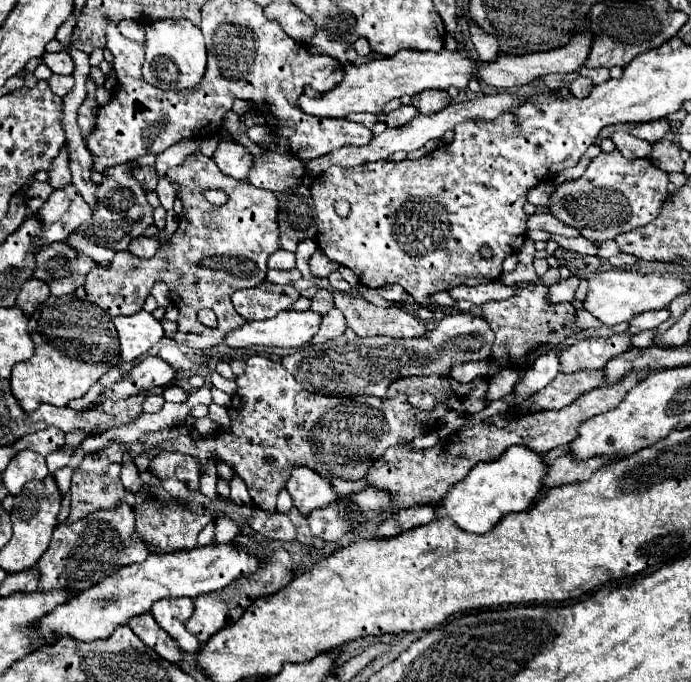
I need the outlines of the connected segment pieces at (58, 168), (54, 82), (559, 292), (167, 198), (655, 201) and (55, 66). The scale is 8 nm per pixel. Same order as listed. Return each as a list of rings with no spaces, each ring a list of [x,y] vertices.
[[[67,144],[61,148],[59,156],[53,160],[49,168],[49,184],[53,188],[63,188],[71,182],[71,170],[69,170],[69,148]]]
[[[51,76],[49,86],[51,86],[53,94],[63,98],[65,94],[69,94],[73,90],[73,76]]]
[[[577,276],[560,280],[549,288],[549,302],[573,302],[577,286],[579,286]]]
[[[161,176],[159,178],[159,184],[157,184],[157,196],[159,196],[159,200],[161,200],[161,206],[165,208],[165,210],[171,210],[173,208],[173,202],[175,202],[175,198],[179,196],[179,184],[175,184],[175,182],[171,182],[171,178],[169,176]]]
[[[619,150],[601,152],[597,158],[591,160],[591,164],[587,166],[585,174],[579,180],[567,180],[567,182],[555,186],[555,192],[549,196],[547,212],[553,214],[563,224],[577,228],[581,232],[581,236],[587,238],[589,242],[601,244],[605,240],[613,240],[617,234],[631,232],[633,228],[645,226],[651,220],[655,220],[655,216],[659,214],[659,208],[661,208],[661,200],[667,194],[667,184],[669,184],[667,174],[663,170],[659,170],[657,166],[653,166],[647,158],[629,160]]]
[[[55,52],[55,54],[45,54],[43,62],[53,70],[53,74],[73,74],[75,62],[69,52]]]

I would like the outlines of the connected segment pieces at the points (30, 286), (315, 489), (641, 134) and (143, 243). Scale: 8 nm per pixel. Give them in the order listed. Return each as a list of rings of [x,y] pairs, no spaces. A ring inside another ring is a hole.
[[[29,278],[17,296],[17,306],[29,316],[47,298],[49,286],[45,286],[45,282],[37,282],[37,278]]]
[[[297,466],[291,470],[291,478],[287,482],[287,492],[293,498],[293,504],[297,510],[307,516],[311,510],[323,508],[331,502],[335,502],[339,496],[333,490],[331,482],[327,478],[321,478],[315,470],[309,470],[307,466]]]
[[[657,120],[657,122],[645,122],[645,124],[641,124],[641,126],[633,126],[631,134],[653,144],[653,142],[665,138],[667,130],[669,130],[667,120]]]
[[[141,236],[141,238],[133,238],[133,242],[129,244],[129,252],[133,252],[139,258],[151,258],[159,248],[159,238],[157,236]]]

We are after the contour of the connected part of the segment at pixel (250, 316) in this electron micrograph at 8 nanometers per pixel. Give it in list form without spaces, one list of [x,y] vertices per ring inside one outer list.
[[[261,284],[249,290],[237,290],[231,298],[235,310],[245,320],[267,320],[281,310],[289,310],[289,306],[299,298],[299,292],[293,286]]]

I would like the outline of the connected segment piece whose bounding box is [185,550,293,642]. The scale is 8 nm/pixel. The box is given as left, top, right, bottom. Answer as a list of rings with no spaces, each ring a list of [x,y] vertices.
[[[277,550],[267,560],[269,560],[269,566],[263,566],[259,572],[255,572],[247,578],[237,578],[225,590],[217,590],[213,594],[203,594],[203,596],[195,598],[195,612],[193,612],[193,616],[189,618],[189,622],[185,626],[193,636],[197,636],[199,642],[207,642],[219,630],[235,624],[243,616],[243,612],[257,598],[279,592],[283,586],[287,586],[291,582],[291,578],[293,578],[293,560],[291,560],[287,550]]]

